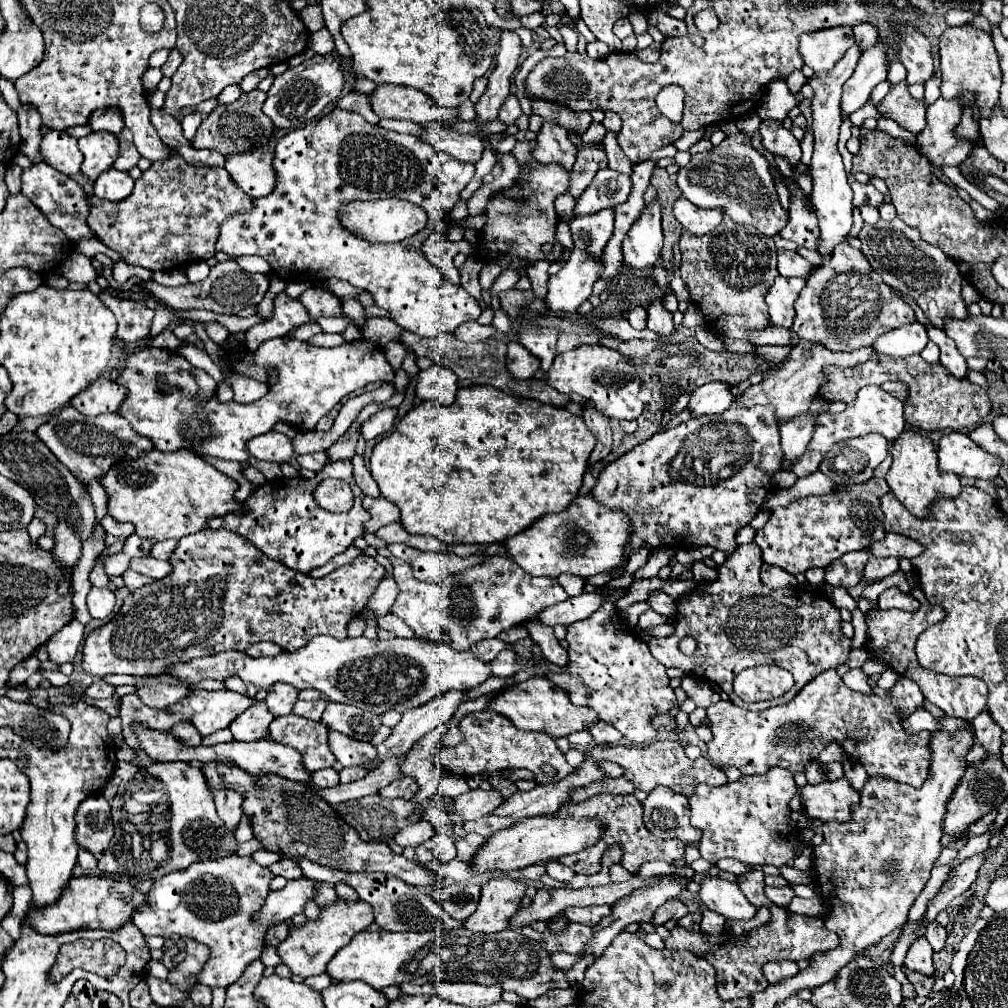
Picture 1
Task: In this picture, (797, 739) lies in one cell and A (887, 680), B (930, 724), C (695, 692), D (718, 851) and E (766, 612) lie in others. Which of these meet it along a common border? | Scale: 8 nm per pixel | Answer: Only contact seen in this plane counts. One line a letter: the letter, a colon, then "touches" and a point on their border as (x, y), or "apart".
A: touches (894, 683)
B: touches (918, 731)
C: touches (713, 703)
D: touches (767, 771)
E: touches (807, 683)

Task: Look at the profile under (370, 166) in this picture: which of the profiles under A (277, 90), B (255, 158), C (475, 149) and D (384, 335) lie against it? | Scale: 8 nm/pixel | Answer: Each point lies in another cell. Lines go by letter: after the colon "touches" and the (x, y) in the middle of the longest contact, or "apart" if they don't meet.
A: touches (306, 125)
B: touches (275, 178)
C: touches (442, 153)
D: touches (395, 323)

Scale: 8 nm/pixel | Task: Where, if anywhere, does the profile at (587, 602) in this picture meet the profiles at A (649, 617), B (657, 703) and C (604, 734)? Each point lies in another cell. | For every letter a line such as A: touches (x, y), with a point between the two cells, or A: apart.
A: apart
B: touches (593, 612)
C: apart

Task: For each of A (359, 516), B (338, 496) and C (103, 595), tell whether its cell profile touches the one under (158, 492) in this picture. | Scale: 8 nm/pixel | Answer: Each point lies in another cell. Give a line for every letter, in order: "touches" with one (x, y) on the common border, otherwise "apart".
A: touches (227, 513)
B: apart
C: apart

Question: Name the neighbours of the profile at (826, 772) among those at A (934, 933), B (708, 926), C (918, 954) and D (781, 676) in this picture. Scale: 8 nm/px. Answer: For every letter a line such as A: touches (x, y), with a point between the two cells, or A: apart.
A: apart
B: apart
C: apart
D: apart

